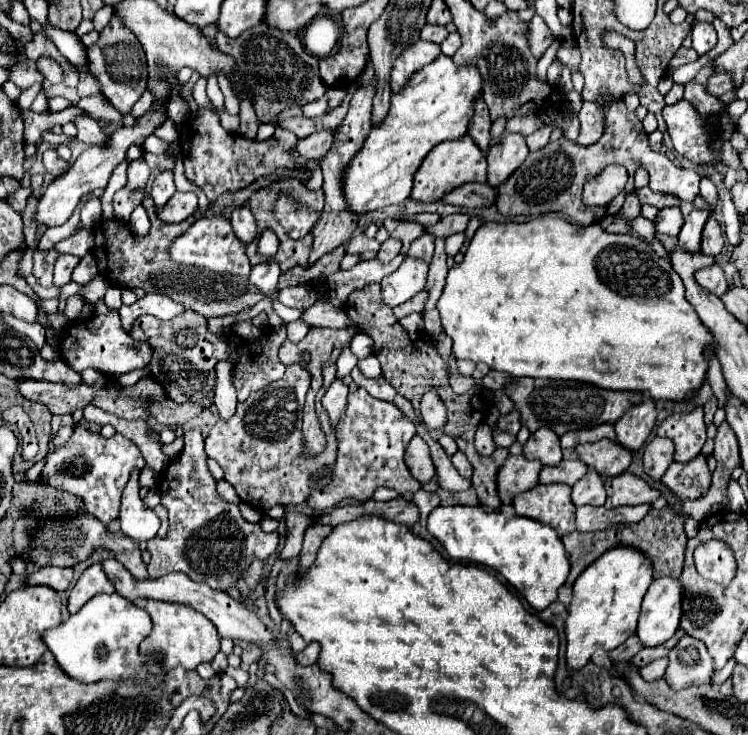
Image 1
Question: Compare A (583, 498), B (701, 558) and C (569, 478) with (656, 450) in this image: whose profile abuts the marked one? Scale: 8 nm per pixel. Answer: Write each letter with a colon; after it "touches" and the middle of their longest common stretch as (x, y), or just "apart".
A: apart
B: apart
C: apart

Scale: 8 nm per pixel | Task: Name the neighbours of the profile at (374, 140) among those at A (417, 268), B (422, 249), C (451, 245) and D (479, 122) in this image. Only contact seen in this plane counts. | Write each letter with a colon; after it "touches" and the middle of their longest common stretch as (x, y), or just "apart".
A: apart
B: apart
C: apart
D: touches (472, 114)

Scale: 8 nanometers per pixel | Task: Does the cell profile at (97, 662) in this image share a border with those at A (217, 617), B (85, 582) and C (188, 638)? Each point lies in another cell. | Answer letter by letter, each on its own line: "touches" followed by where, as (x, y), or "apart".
A: touches (124, 598)
B: touches (91, 599)
C: touches (149, 631)

